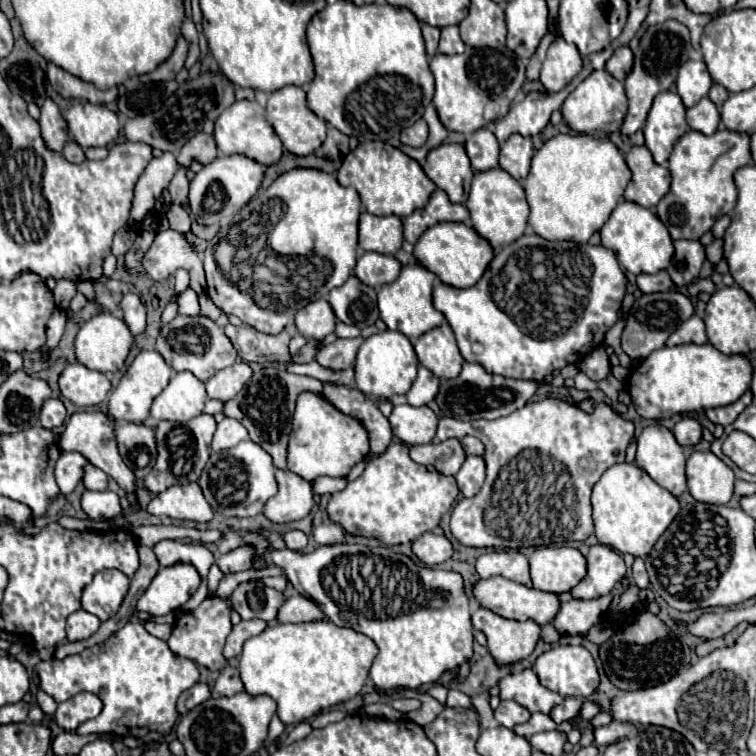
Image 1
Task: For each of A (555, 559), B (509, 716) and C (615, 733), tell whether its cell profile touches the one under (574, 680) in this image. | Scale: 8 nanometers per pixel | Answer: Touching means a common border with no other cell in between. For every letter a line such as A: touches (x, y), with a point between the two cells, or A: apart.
A: apart
B: apart
C: apart

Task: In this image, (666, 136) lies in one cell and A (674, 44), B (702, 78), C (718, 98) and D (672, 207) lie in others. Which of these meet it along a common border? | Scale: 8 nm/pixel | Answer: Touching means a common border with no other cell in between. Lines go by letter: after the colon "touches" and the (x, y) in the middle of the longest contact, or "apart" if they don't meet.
A: touches (652, 104)
B: touches (679, 97)
C: apart
D: touches (673, 145)

